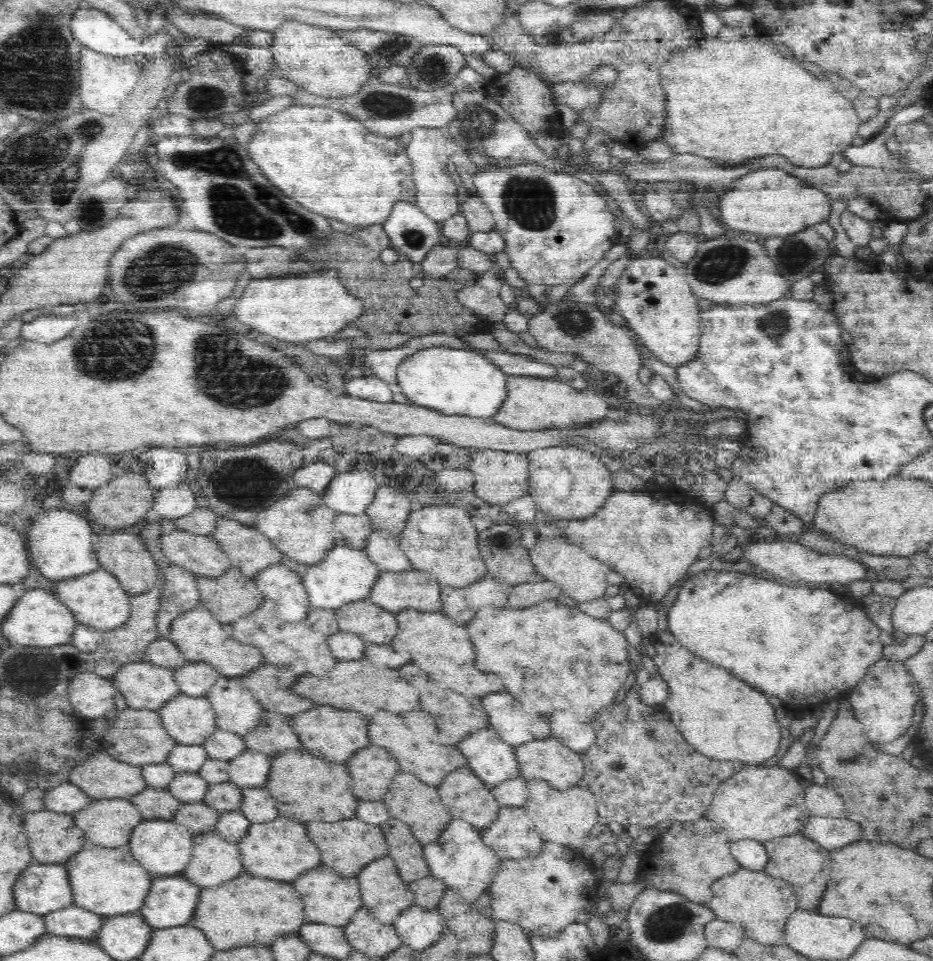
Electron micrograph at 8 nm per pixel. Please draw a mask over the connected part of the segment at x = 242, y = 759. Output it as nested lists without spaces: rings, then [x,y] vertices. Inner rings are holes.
[[[246,749],[229,761],[229,782],[240,788],[260,787],[270,772],[271,756]]]

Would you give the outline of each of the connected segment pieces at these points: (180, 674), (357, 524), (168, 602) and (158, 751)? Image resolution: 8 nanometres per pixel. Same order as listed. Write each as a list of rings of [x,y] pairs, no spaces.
[[[193,662],[173,669],[173,677],[181,694],[200,697],[216,684],[219,672],[207,662]]]
[[[365,512],[336,515],[335,531],[342,534],[345,544],[353,549],[363,549],[374,530],[372,520]]]
[[[178,565],[166,568],[160,610],[156,618],[160,638],[168,636],[170,625],[179,614],[192,610],[201,602],[196,577],[192,571]]]
[[[130,707],[120,711],[116,718],[108,722],[100,742],[101,748],[119,762],[139,767],[166,762],[167,756],[177,744],[161,725],[161,718],[156,710],[136,710]]]

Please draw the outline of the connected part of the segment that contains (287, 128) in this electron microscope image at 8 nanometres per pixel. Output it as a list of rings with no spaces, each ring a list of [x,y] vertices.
[[[293,105],[257,123],[252,138],[246,145],[249,157],[260,167],[264,176],[276,188],[279,188],[286,196],[299,202],[304,208],[308,208],[308,210],[312,210],[316,214],[322,214],[326,218],[338,218],[338,220],[349,225],[369,226],[370,224],[383,223],[397,202],[415,202],[417,190],[413,179],[414,167],[407,155],[407,149],[404,149],[398,143],[399,137],[386,138],[379,134],[372,134],[359,120],[352,118],[350,115],[340,113],[340,111],[336,111],[331,107]]]

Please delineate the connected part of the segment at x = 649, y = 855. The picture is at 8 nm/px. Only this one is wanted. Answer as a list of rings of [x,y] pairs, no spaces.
[[[710,818],[674,822],[641,858],[637,880],[643,883],[643,888],[671,890],[696,904],[707,905],[713,898],[711,884],[741,867],[729,852],[730,843],[726,832]]]

